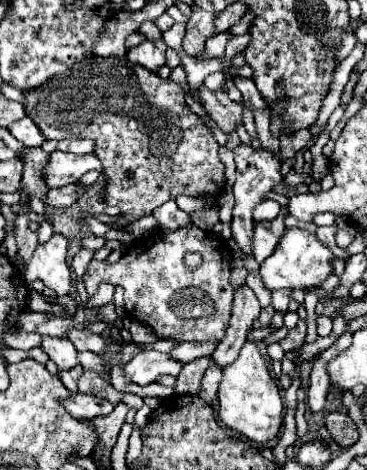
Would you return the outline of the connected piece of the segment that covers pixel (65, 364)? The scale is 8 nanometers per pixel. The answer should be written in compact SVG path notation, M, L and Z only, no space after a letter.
M43 336L39 346L49 356L49 360L57 364L59 370L69 370L69 368L73 368L79 362L75 346L69 340L65 340L65 338Z

